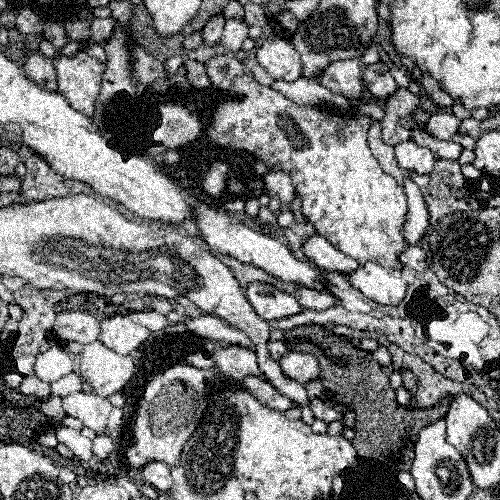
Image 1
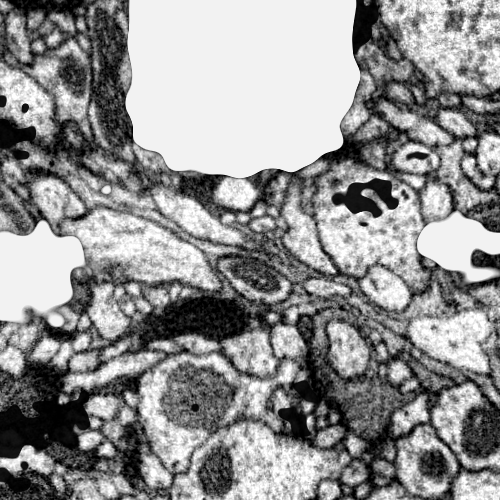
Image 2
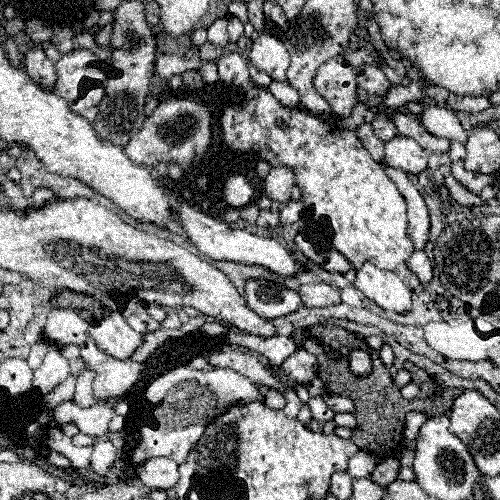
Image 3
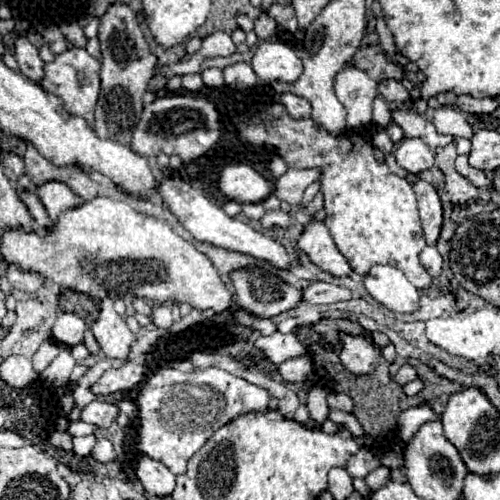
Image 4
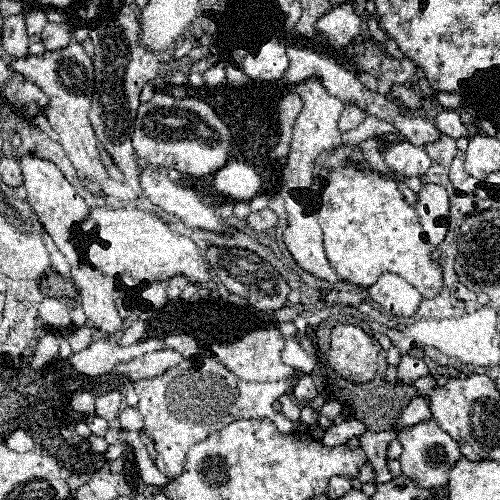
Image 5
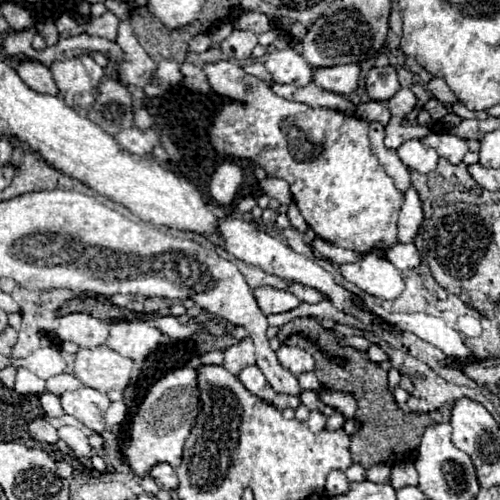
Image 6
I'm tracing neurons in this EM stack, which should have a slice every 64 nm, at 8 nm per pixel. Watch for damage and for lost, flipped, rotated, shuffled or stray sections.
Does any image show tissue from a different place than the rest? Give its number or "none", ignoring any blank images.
none

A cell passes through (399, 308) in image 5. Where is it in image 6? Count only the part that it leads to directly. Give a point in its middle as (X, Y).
(375, 276)

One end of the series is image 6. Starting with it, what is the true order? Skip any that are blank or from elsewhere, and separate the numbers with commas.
6, 1, 3, 4, 2, 5

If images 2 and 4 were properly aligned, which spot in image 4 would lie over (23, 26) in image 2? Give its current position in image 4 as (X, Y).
(27, 35)

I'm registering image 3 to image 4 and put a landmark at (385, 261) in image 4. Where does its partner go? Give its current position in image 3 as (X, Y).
(378, 263)

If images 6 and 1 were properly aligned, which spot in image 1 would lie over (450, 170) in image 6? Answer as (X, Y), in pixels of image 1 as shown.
(448, 173)

